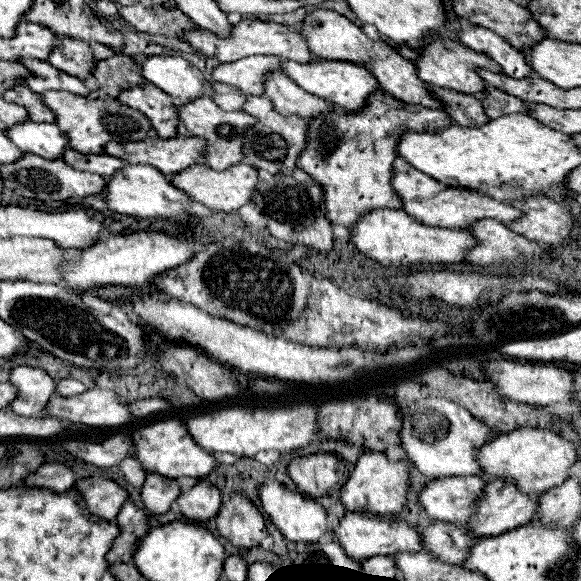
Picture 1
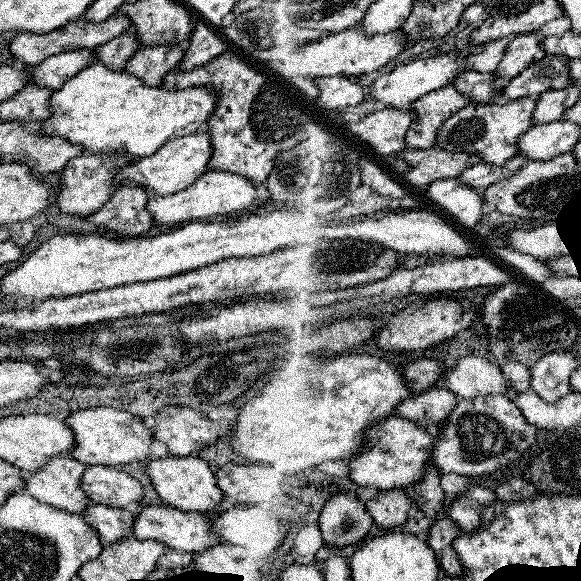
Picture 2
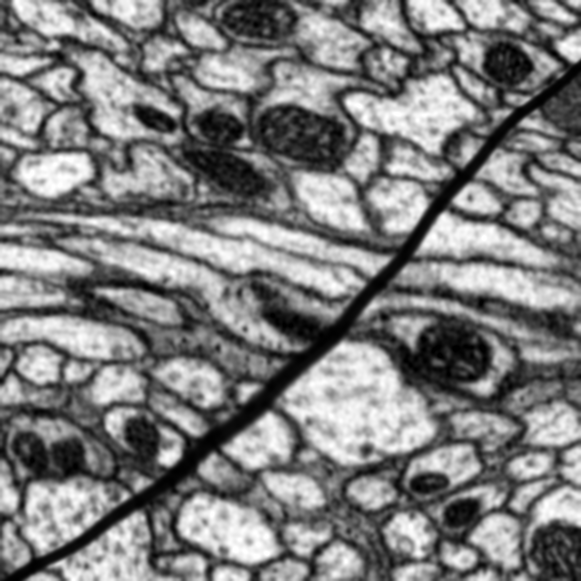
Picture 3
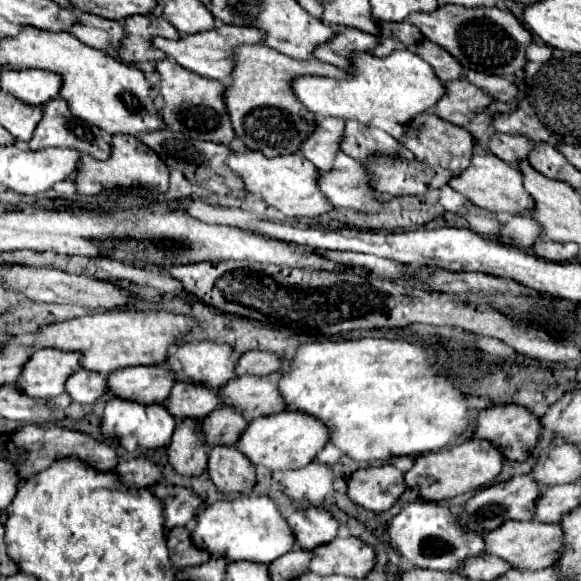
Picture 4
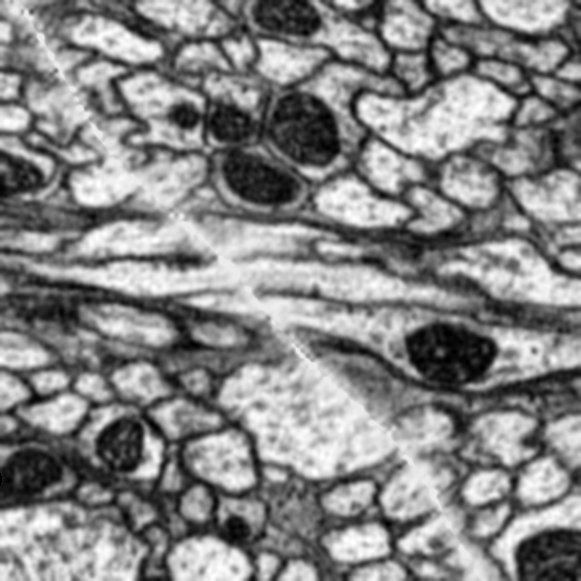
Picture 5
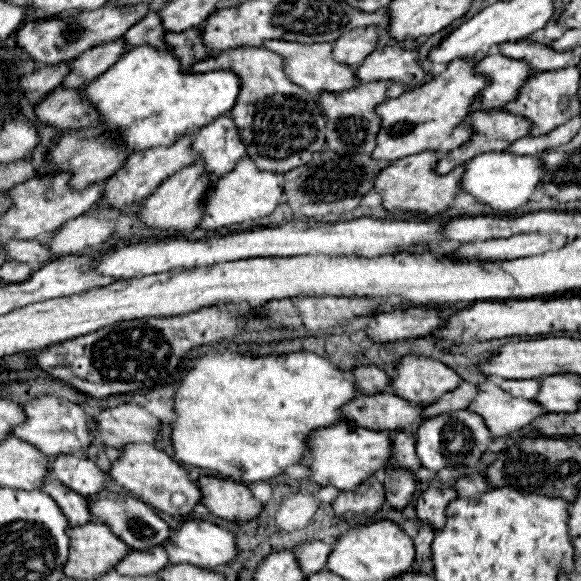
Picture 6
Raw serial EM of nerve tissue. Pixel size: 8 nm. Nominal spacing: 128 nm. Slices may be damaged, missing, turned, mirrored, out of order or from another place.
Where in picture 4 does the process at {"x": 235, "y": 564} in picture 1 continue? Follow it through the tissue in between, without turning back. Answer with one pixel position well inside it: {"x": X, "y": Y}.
{"x": 314, "y": 527}

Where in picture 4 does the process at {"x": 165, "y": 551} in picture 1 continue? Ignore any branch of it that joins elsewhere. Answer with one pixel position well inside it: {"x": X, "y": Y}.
{"x": 249, "y": 528}

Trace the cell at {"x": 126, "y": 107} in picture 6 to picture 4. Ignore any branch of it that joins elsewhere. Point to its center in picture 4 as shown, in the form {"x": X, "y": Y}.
{"x": 385, "y": 93}

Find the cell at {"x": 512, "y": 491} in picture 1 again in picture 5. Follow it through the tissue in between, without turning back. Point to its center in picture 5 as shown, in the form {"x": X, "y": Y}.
{"x": 544, "y": 480}

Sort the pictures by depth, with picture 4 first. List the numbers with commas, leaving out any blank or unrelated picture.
4, 3, 6, 5, 2, 1

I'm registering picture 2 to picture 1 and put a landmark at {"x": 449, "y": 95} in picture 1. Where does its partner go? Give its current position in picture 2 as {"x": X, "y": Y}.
{"x": 144, "y": 58}

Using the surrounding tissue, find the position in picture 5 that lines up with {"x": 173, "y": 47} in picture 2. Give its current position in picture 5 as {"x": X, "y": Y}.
{"x": 413, "y": 60}

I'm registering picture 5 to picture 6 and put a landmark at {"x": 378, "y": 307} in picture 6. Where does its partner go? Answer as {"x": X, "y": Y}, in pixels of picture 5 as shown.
{"x": 203, "y": 305}

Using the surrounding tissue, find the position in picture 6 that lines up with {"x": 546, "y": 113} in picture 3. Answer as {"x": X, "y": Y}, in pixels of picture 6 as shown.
{"x": 25, "y": 117}

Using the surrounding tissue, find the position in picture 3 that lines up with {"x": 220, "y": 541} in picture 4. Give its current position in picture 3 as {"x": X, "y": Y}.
{"x": 212, "y": 529}

